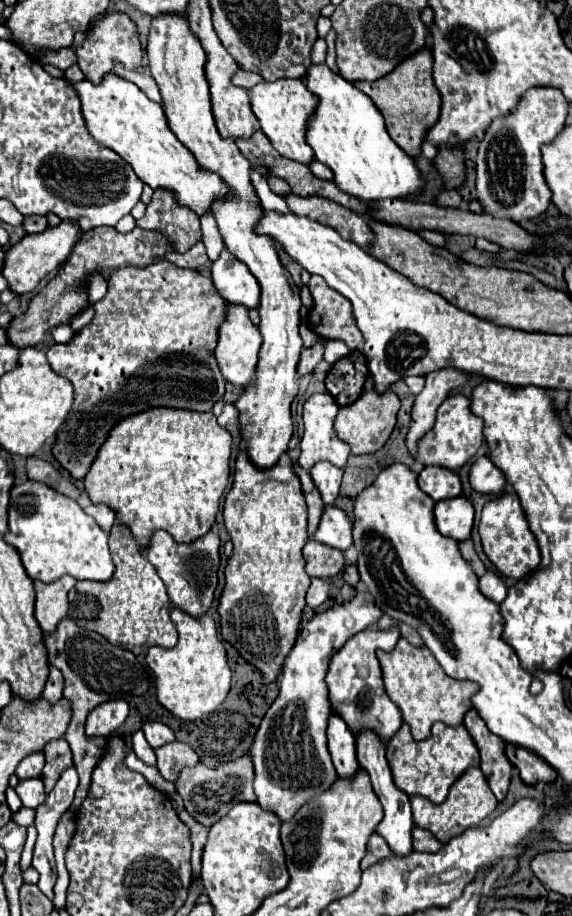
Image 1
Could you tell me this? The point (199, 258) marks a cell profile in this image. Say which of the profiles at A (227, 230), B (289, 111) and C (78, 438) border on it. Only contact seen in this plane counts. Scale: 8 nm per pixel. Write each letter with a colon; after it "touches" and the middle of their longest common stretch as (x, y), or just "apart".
A: apart
B: apart
C: touches (178, 265)

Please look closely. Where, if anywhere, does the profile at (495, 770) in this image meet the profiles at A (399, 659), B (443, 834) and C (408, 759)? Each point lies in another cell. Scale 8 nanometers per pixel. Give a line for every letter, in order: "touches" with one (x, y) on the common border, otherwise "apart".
A: touches (466, 714)
B: touches (488, 784)
C: touches (473, 742)

